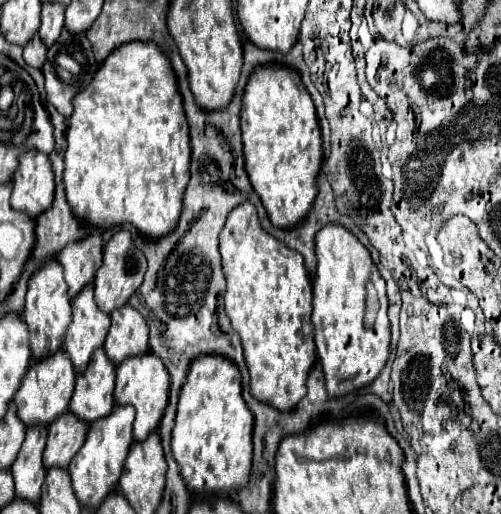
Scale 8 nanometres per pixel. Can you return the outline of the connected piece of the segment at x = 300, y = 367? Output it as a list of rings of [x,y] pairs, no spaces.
[[[249,202],[239,204],[219,234],[227,280],[225,312],[241,336],[251,376],[251,394],[277,410],[291,410],[305,396],[305,380],[315,362],[311,324],[311,280],[299,252],[267,234]]]

